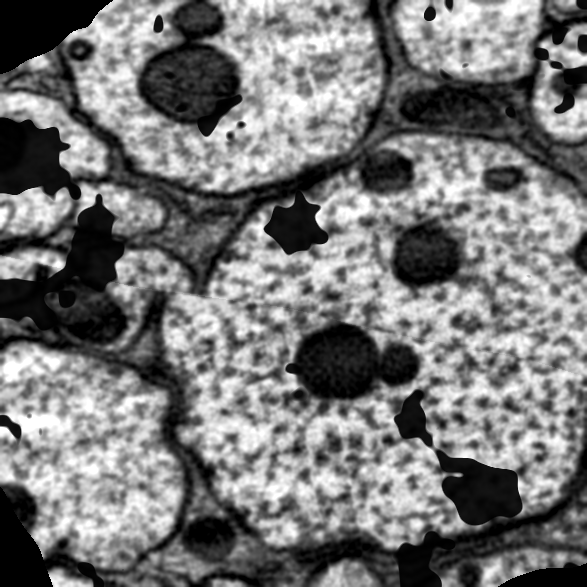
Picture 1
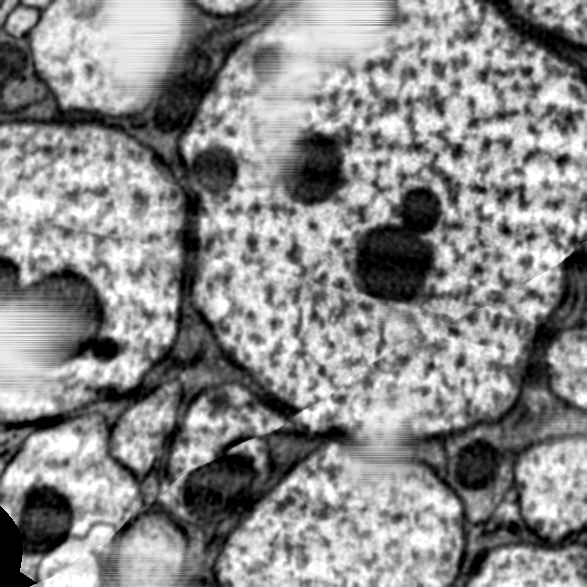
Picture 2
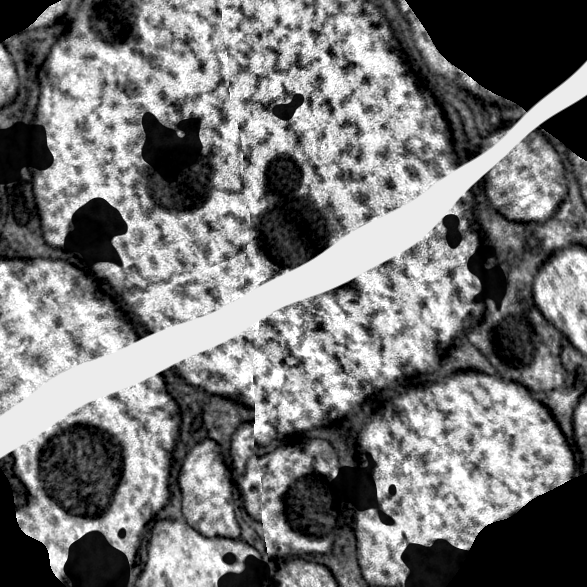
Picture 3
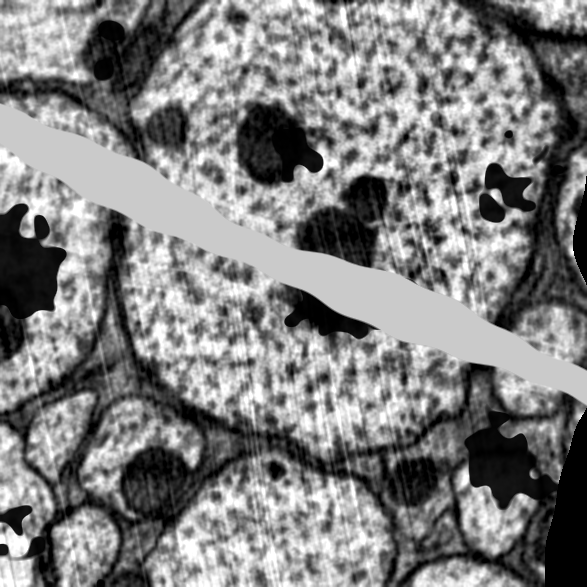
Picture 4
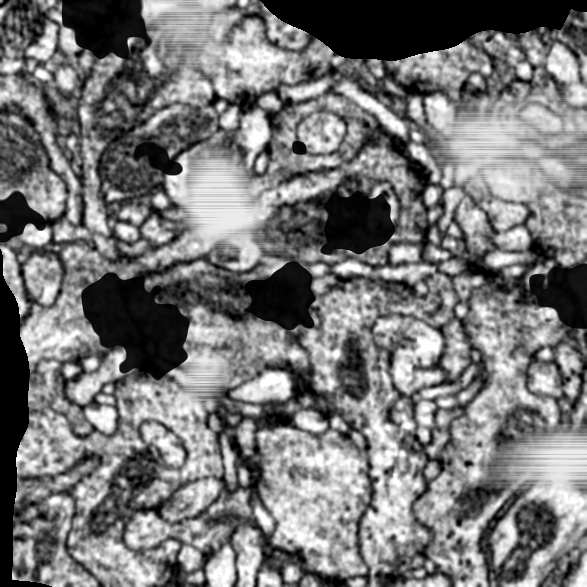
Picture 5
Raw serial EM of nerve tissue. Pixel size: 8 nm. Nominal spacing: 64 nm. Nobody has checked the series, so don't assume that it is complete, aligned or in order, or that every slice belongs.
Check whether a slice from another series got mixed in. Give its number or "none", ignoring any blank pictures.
5

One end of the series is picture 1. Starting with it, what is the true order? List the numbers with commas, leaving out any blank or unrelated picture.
1, 2, 4, 3

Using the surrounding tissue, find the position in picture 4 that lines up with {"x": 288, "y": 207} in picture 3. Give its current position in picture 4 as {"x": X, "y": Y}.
{"x": 348, "y": 228}

